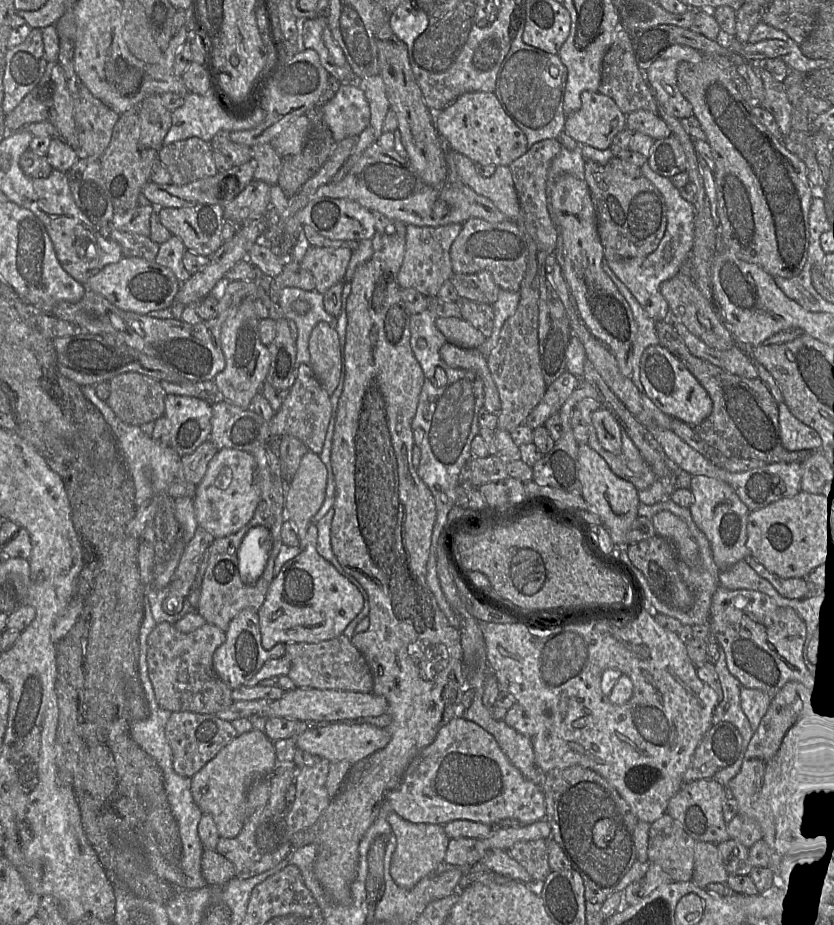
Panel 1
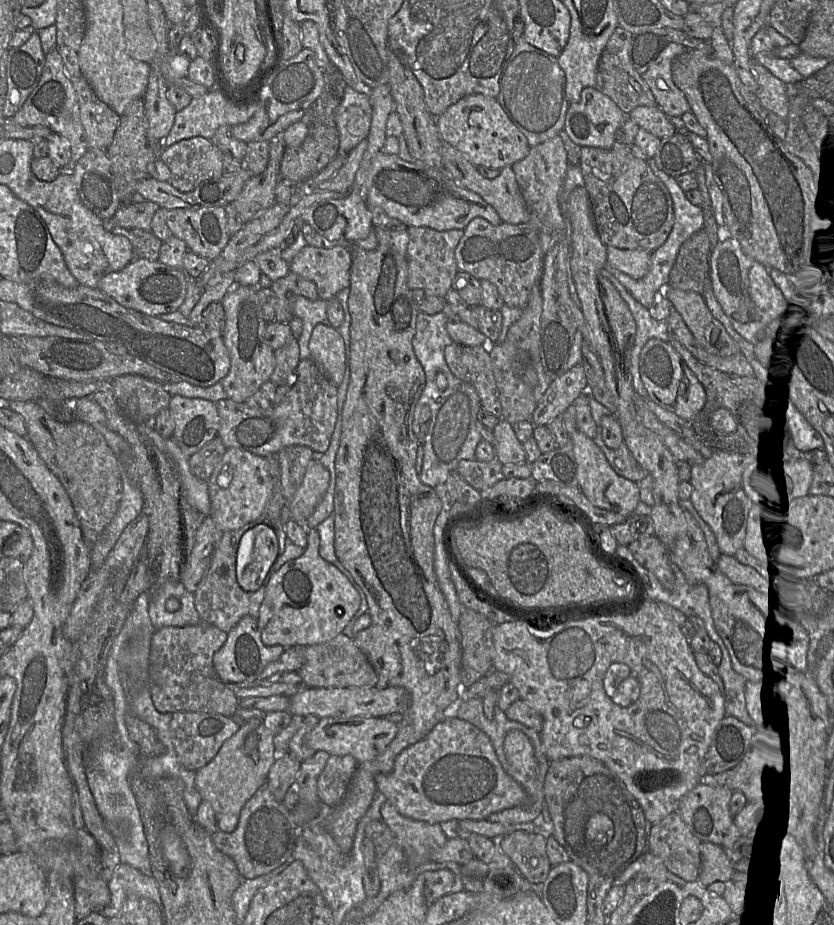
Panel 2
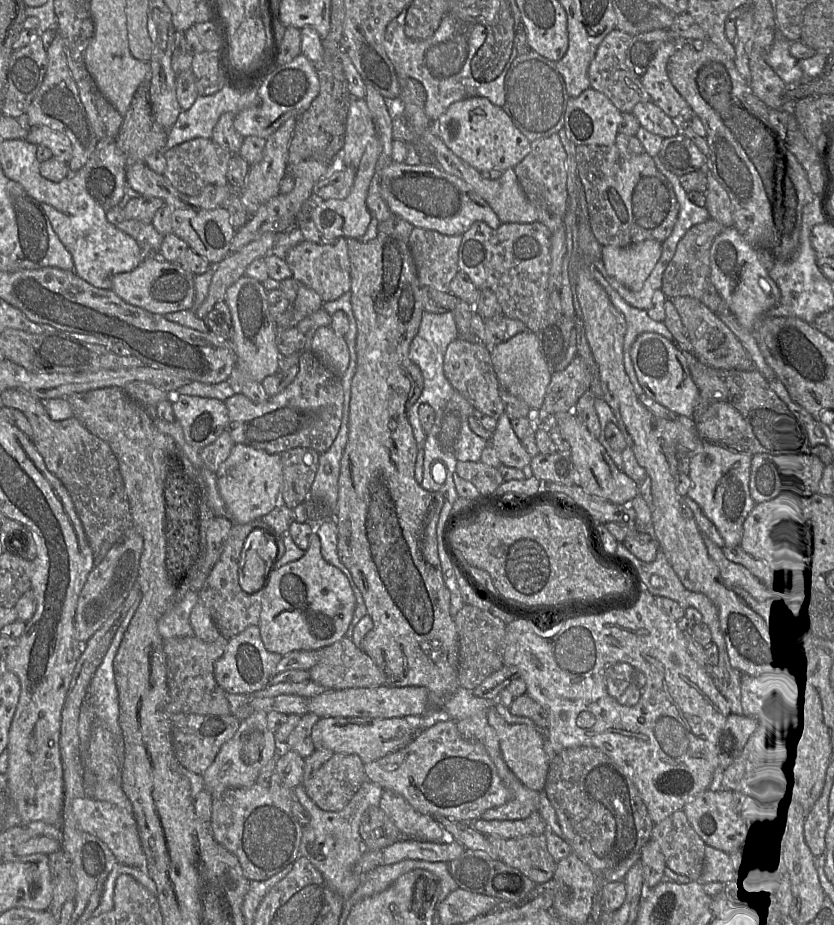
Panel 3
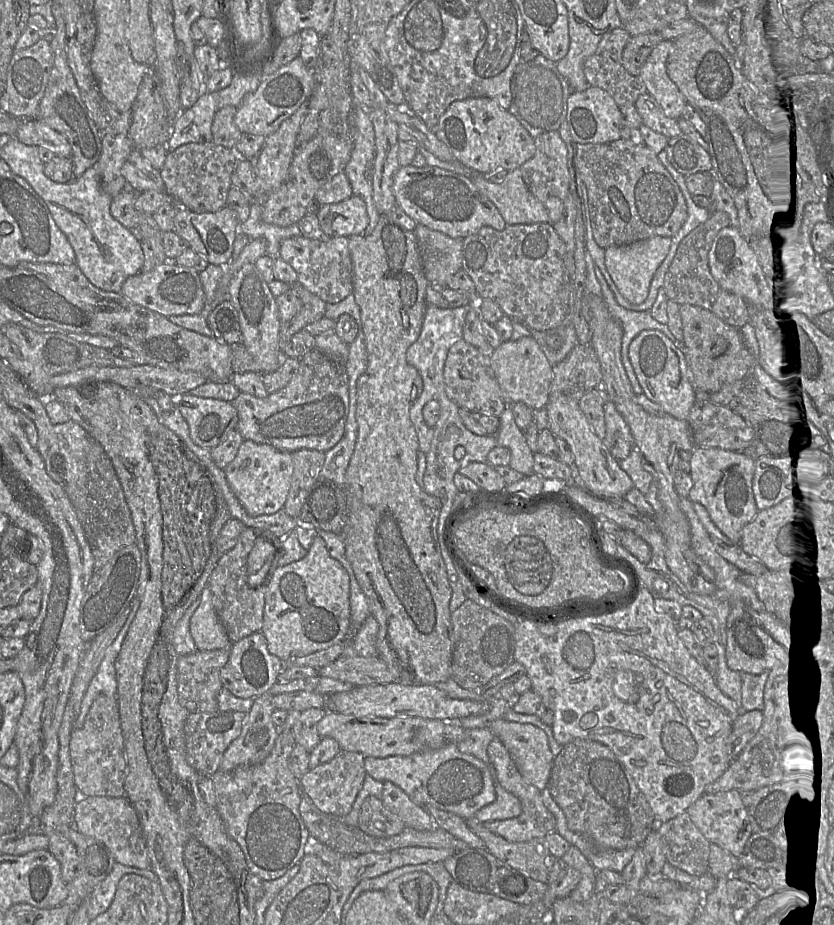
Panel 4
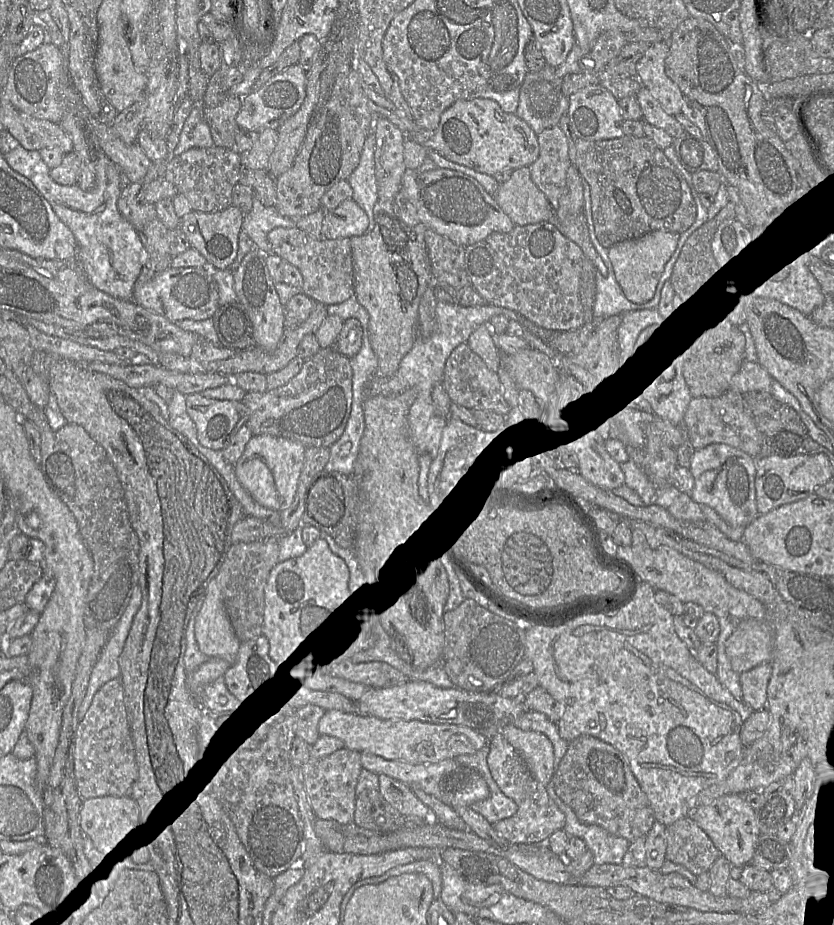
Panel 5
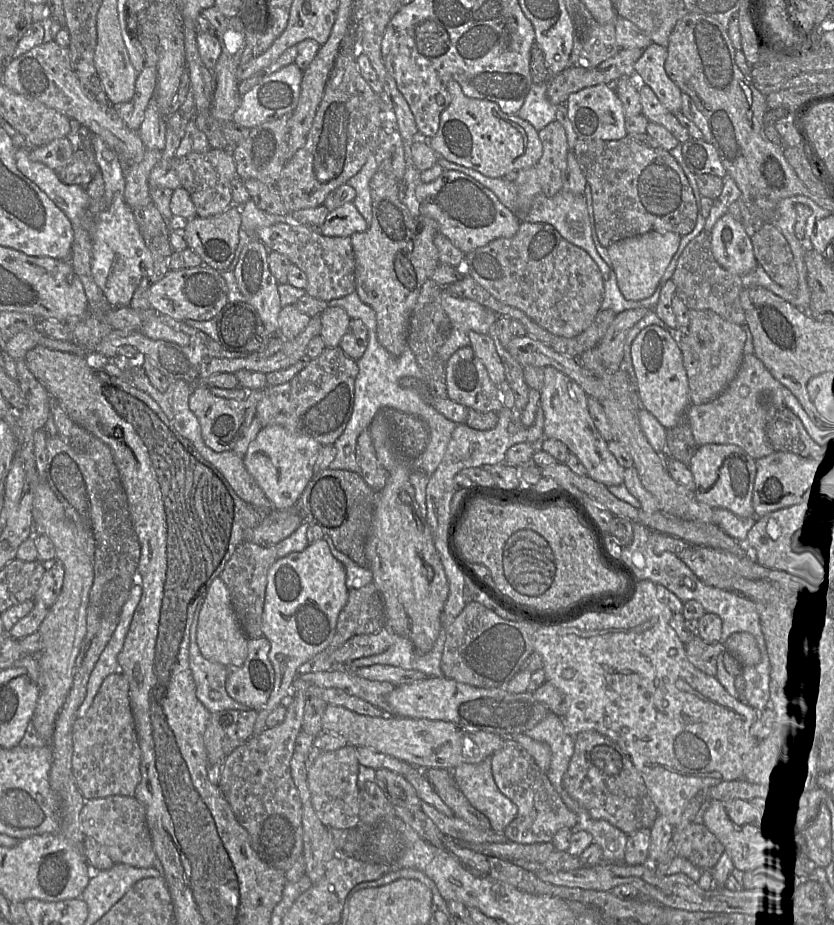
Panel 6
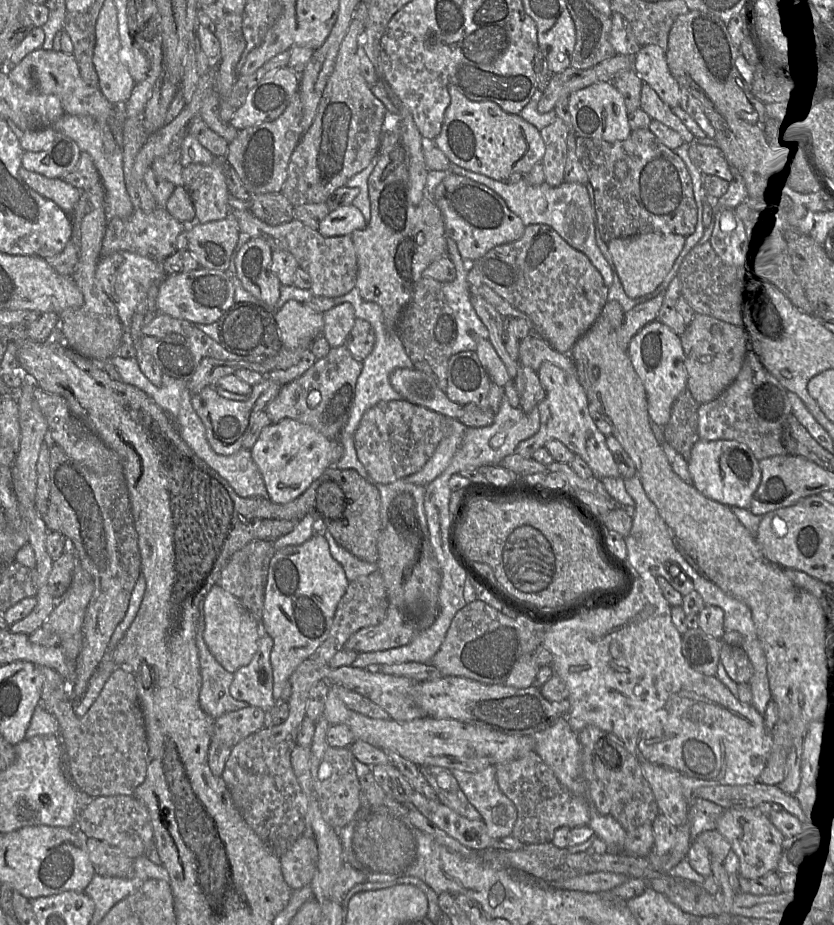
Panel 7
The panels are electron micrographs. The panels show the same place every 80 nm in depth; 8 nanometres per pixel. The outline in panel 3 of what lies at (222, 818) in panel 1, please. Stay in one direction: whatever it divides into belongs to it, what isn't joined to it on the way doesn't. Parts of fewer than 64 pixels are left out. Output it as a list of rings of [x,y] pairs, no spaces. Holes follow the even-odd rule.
[[[254,710],[249,717],[241,721],[237,732],[222,746],[213,763],[202,774],[204,788],[213,798],[215,794],[222,794],[231,788],[249,788],[256,782],[262,768],[277,753],[275,733],[267,726],[267,713]]]

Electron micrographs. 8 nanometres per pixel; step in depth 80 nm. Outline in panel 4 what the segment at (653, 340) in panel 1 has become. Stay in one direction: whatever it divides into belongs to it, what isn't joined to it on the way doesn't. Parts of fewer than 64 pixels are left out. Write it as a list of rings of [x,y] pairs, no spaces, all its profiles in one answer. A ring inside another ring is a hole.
[[[595,266],[597,280],[600,284],[602,297],[607,305],[609,314],[616,319],[623,328],[621,341],[621,359],[635,395],[643,393],[643,390],[637,380],[633,366],[629,359],[629,345],[632,340],[643,330],[659,330],[663,332],[676,346],[681,346],[676,337],[671,333],[667,324],[656,321],[649,311],[630,311],[621,307],[600,270]]]

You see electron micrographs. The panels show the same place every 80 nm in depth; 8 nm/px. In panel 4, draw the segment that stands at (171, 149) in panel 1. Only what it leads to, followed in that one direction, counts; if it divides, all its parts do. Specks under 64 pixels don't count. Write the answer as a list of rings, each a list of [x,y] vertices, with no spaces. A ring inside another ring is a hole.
[[[214,142],[187,143],[169,151],[160,170],[165,192],[174,202],[195,212],[216,212],[227,204],[231,176],[239,156],[234,149]]]

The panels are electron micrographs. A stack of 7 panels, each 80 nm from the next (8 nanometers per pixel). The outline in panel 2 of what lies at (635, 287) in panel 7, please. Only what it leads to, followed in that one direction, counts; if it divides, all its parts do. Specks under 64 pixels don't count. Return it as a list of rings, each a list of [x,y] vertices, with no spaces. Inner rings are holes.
[[[606,246],[606,263],[634,279],[640,279],[650,269],[651,253],[644,250],[623,250]]]

